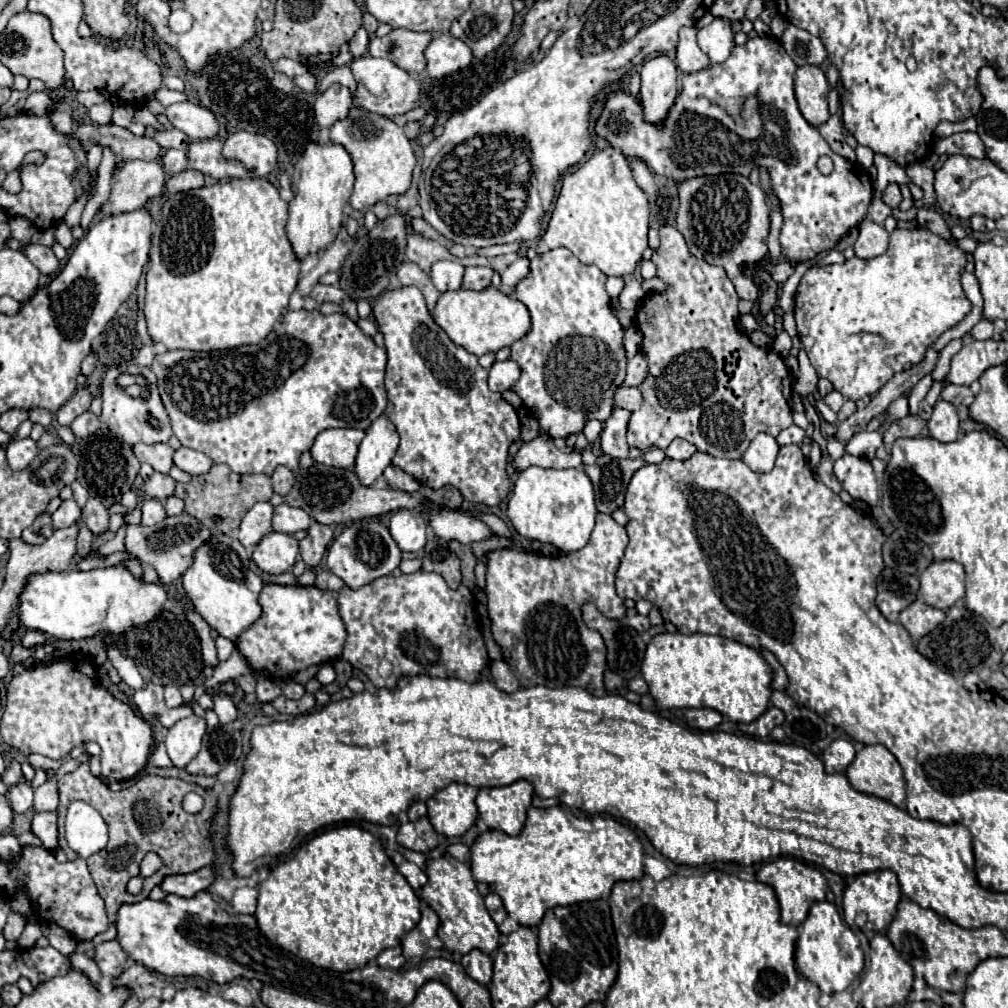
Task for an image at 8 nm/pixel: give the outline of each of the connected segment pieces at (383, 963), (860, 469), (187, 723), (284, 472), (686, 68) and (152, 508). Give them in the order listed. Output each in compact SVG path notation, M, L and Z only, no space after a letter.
M395 946L395 948L387 948L385 952L381 952L377 956L377 966L379 968L391 968L391 970L397 970L405 964L405 958L401 954L401 946Z
M845 454L843 458L835 460L835 476L853 496L853 500L863 500L869 506L879 502L879 484L871 464L865 458Z
M199 716L183 718L175 726L171 726L165 736L165 746L171 762L177 768L185 768L197 756L203 736L205 736L205 720Z
M275 468L271 480L273 480L273 490L275 490L277 494L285 496L285 494L293 488L295 476L293 476L293 472L291 472L289 468Z
M681 28L679 30L679 44L677 44L677 68L679 72L697 72L709 66L707 54L697 46L695 28Z
M147 498L147 500L143 502L141 512L143 512L141 522L143 522L145 526L153 526L153 524L157 524L157 522L161 522L161 520L165 518L163 504L161 504L159 500L153 500L153 498Z

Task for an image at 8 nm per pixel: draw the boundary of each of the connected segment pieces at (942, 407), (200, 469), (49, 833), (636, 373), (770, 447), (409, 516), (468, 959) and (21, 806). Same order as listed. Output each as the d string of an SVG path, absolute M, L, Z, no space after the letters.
M937 400L937 404L933 406L933 414L927 422L929 426L929 434L941 442L953 442L959 436L959 416L957 416L957 408L951 402L945 400Z
M181 446L181 448L175 450L175 454L173 454L173 464L175 464L179 470L195 476L195 474L205 474L205 472L213 466L213 460L211 460L209 456L205 456L203 452L197 452L197 450L193 450L193 448L183 448L183 446Z
M37 812L33 816L31 832L41 840L43 848L57 848L57 814L55 812Z
M637 352L629 362L627 362L627 376L623 380L623 386L639 386L643 378L647 376L647 362L641 352Z
M761 432L751 440L743 460L753 472L769 472L775 464L777 454L779 454L779 444L775 442L775 438L771 434Z
M401 508L389 520L389 532L403 552L421 552L425 548L427 522L421 512Z
M471 950L461 958L463 968L467 970L467 974L477 980L479 984L487 986L491 982L491 974L493 974L493 958L481 950Z
M19 782L9 788L7 798L11 802L13 812L27 812L33 806L33 788L29 782Z

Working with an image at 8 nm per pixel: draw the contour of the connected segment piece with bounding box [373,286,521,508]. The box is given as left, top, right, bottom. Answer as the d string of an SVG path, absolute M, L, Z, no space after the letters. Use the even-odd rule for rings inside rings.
M417 286L385 290L373 304L373 318L385 338L387 350L385 390L389 402L385 414L395 424L401 436L401 444L393 456L393 464L415 476L429 488L437 490L443 488L443 484L459 488L463 498L471 504L481 504L487 508L501 504L511 490L511 482L505 472L507 450L521 432L519 418L513 406L507 404L501 394L487 388L487 370L479 366L477 356L453 344L449 336L435 324Z

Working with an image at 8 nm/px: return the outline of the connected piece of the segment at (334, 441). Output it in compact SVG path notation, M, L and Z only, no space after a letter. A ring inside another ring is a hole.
M329 428L319 432L311 446L315 462L335 468L349 468L355 464L357 448L365 432L359 428Z

